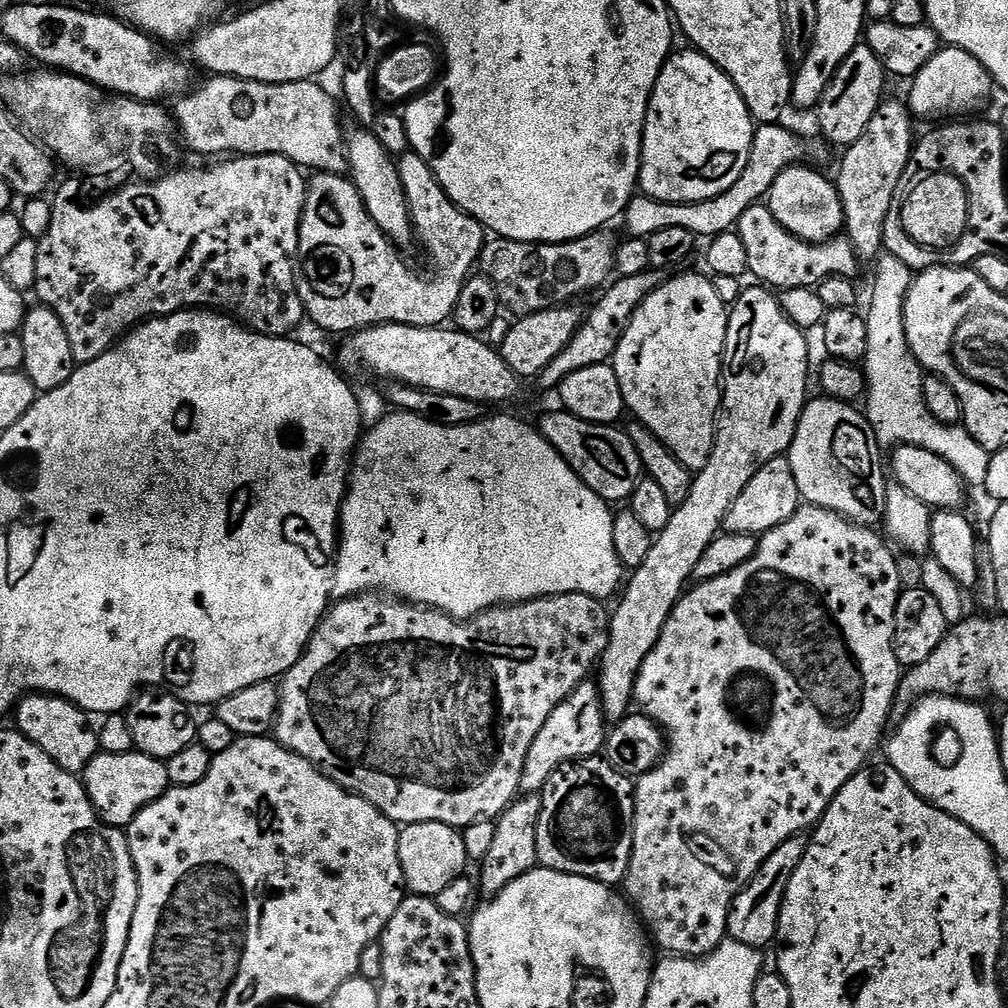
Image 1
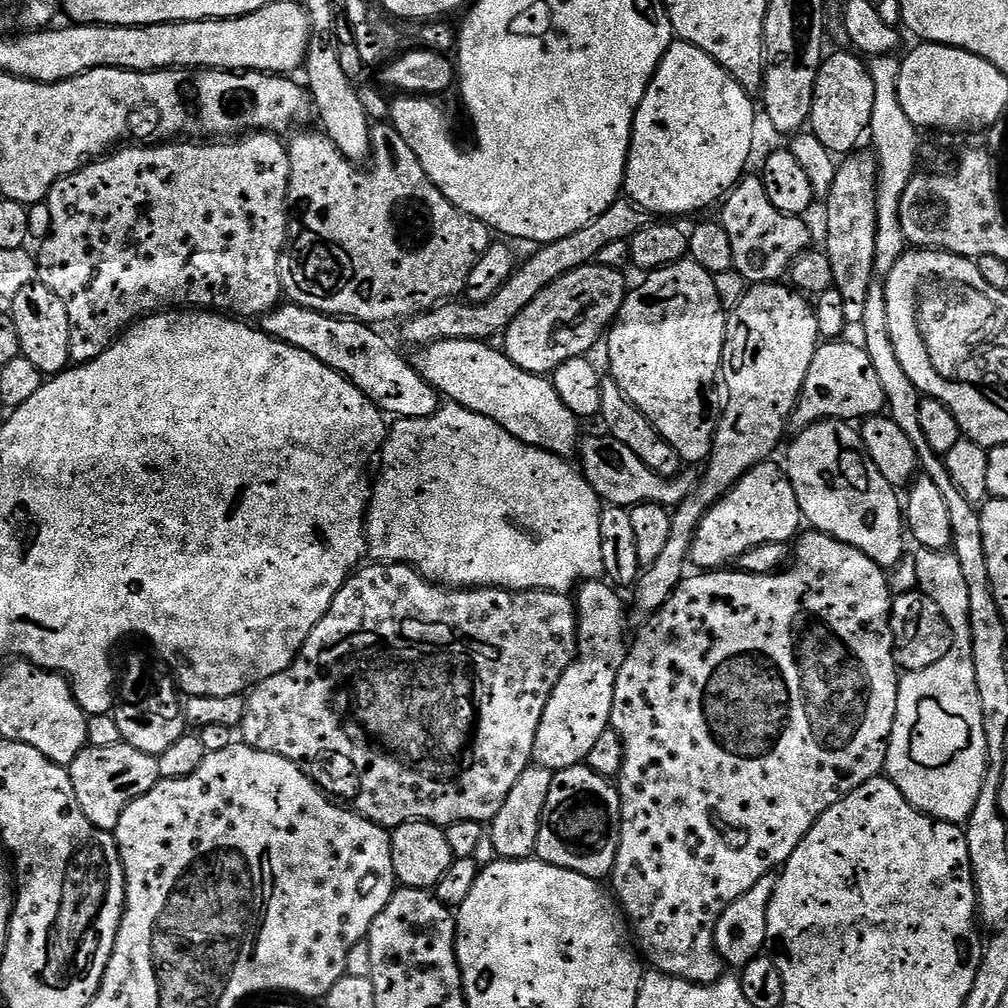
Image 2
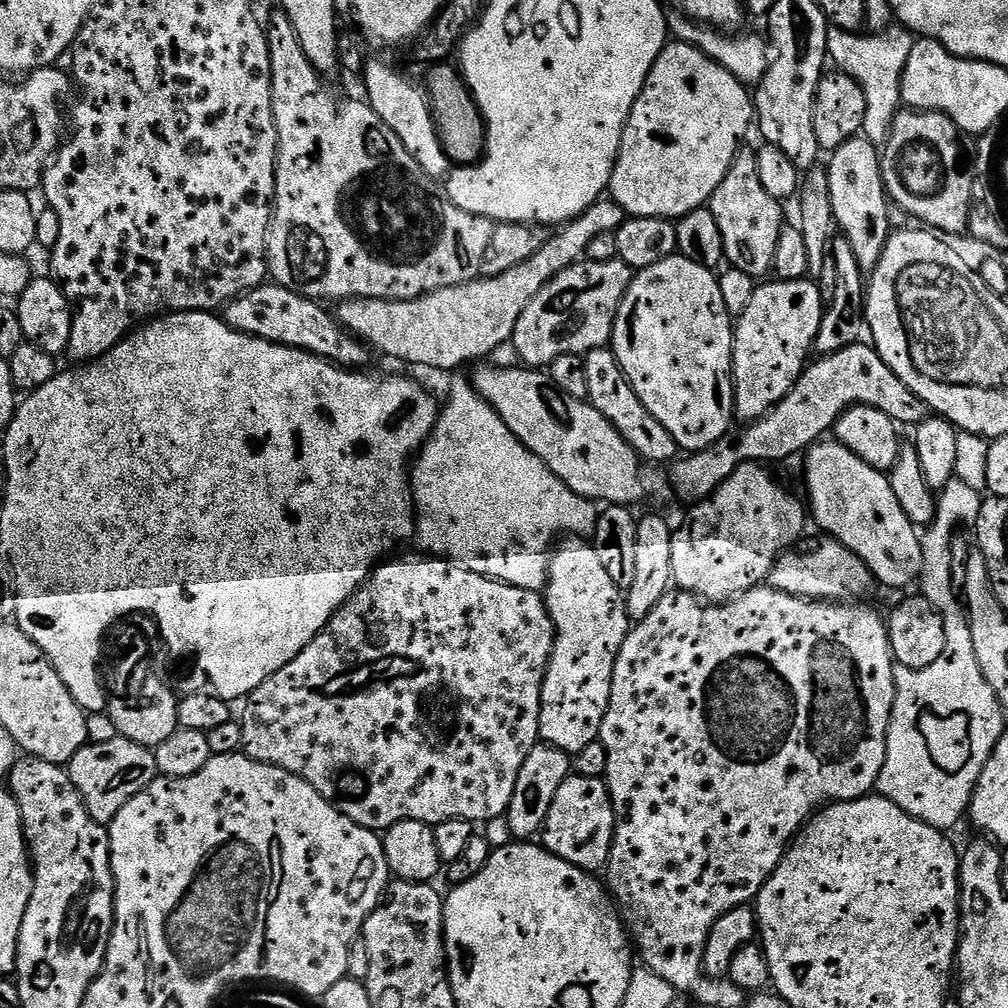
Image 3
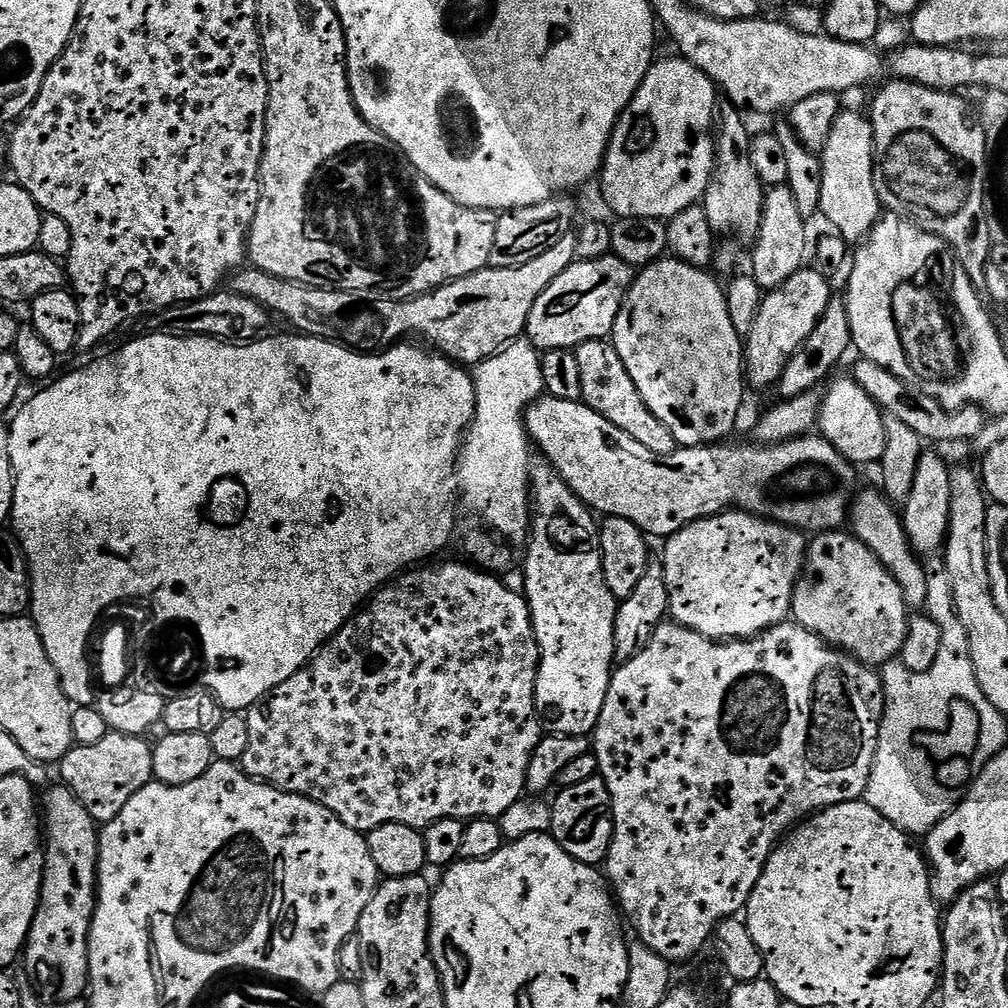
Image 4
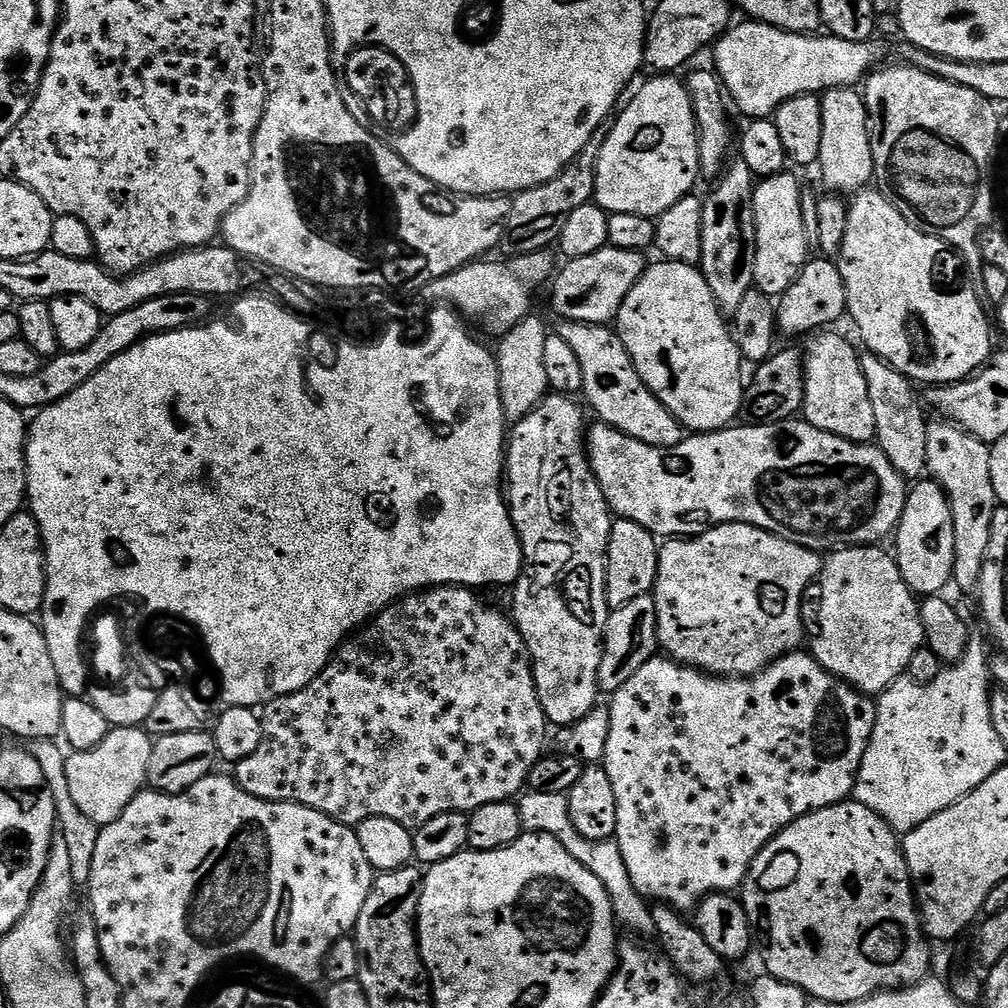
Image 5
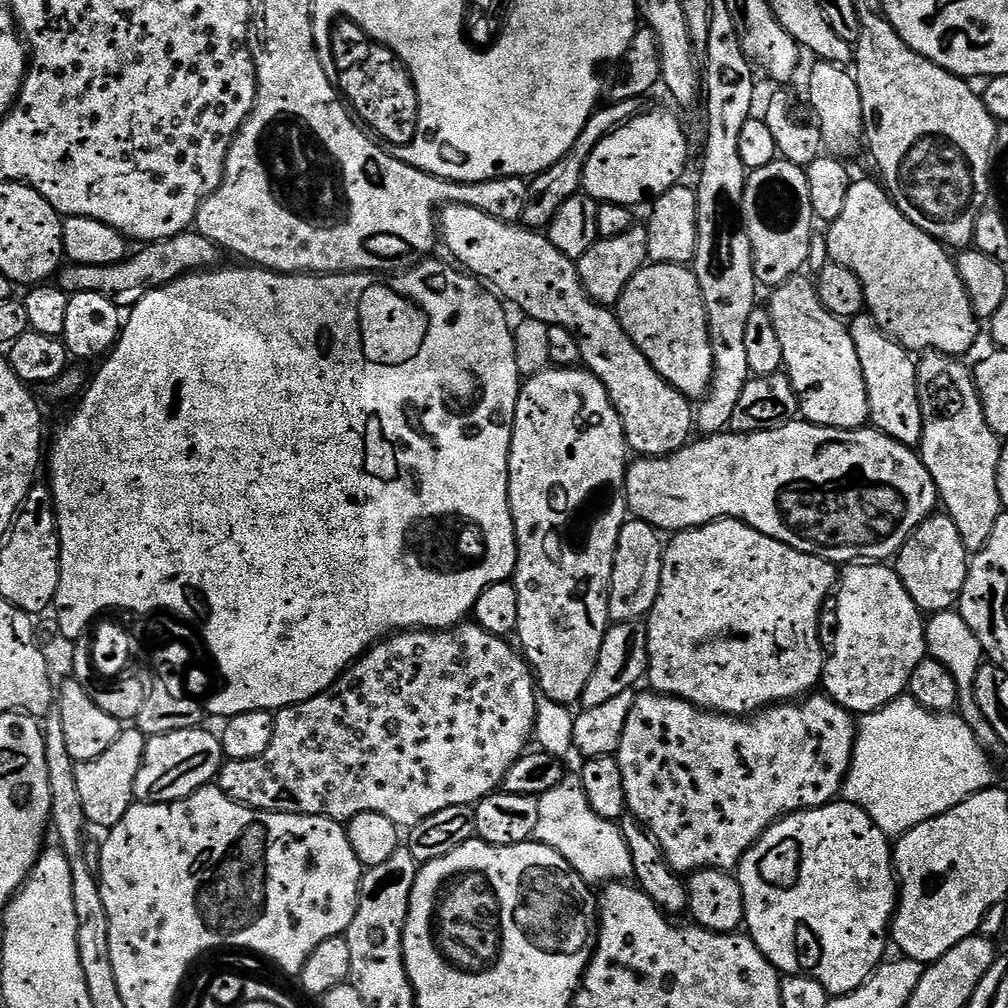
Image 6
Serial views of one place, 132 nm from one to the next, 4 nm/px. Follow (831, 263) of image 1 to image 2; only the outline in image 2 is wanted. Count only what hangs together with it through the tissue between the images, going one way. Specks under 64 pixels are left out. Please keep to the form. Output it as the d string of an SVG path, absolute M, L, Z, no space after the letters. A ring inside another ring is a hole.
M745 175L727 193L723 204L724 213L718 216L718 220L724 225L730 238L730 247L734 253L732 267L749 285L783 281L791 273L792 263L813 247L807 219L787 216L782 210L778 210L778 206L770 202L764 181L759 175Z

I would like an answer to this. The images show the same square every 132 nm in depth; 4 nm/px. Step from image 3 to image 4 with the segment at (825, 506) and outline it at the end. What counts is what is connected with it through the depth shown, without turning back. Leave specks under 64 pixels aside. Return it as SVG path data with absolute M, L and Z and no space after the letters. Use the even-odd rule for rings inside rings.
M883 491L864 492L855 497L850 508L851 531L866 545L872 553L894 574L898 586L904 591L904 601L910 606L926 605L927 570L921 557L912 549L904 522L899 511L894 509L893 501L884 495Z

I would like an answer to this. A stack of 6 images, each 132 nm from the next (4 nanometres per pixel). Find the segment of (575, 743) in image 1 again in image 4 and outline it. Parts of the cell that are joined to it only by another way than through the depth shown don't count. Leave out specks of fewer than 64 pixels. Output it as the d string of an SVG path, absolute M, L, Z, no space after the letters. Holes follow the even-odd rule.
M540 462L537 468L535 465L531 469L530 492L534 497L534 515L530 520L530 535L526 540L528 557L524 560L522 571L523 595L532 611L532 625L540 647L536 715L549 733L557 736L588 736L596 731L596 723L602 714L602 706L612 681L616 660L614 622L618 601L606 586L600 557L600 529L597 517L588 505L573 494L568 483L547 462Z

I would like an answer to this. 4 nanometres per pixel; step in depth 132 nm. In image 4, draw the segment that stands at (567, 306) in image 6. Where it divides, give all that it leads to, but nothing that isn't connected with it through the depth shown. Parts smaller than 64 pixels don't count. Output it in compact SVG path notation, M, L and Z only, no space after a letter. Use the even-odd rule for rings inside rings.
M607 339L582 342L575 348L578 358L578 370L582 373L582 400L591 406L606 422L614 422L618 430L626 430L634 442L642 442L646 450L653 454L665 456L677 450L674 434L670 434L666 422L662 418L654 418L650 406L642 402L642 394L638 394L638 386L634 386L634 378L626 374L626 366L622 366L622 358L618 358L618 350Z

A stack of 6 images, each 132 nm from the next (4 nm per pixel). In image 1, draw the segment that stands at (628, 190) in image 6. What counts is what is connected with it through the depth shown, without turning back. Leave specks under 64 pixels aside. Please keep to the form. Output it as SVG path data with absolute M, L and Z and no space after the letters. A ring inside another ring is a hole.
M695 50L687 51L673 51L658 74L658 82L648 103L640 151L639 191L651 200L671 204L702 202L730 190L738 174L746 170L754 131L752 115L746 102L742 102L742 94L738 94L738 86L734 86L734 82L730 82L710 58Z

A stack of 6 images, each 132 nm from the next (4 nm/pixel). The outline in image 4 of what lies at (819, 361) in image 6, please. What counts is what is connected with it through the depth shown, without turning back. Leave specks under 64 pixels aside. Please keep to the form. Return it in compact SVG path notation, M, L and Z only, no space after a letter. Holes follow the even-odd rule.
M854 378L835 380L827 385L828 393L825 391L822 396L818 421L819 435L828 440L830 446L834 446L834 450L838 450L838 454L842 454L853 466L879 465L882 454L886 454L885 413Z

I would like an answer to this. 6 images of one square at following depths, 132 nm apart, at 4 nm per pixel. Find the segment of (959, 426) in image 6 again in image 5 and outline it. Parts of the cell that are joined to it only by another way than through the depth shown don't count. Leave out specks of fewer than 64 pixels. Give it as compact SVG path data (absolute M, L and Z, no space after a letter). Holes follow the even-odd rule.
M943 418L929 423L926 434L927 471L931 479L948 495L954 514L954 570L952 584L960 588L979 589L984 555L990 546L994 514L998 507L996 491L990 478L990 448L964 432L957 424Z

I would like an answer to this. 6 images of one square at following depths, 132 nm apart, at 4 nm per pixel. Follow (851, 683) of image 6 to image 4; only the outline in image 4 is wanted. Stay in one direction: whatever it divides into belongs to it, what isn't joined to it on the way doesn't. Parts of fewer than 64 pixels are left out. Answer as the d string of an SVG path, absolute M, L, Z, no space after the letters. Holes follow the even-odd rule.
M848 530L815 533L806 548L806 568L808 573L797 580L792 595L790 616L795 623L818 634L833 648L852 653L869 666L883 666L899 657L906 642L910 605L904 601L904 591L894 574L882 566L879 558L856 535Z

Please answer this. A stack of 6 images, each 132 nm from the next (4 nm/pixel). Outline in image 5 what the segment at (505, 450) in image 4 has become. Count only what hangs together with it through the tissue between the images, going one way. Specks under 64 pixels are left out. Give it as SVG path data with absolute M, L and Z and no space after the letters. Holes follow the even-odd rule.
M529 314L521 324L516 324L510 331L505 332L499 341L500 352L495 353L500 371L500 393L504 415L509 421L521 420L526 414L549 395L548 379L546 378L546 365L544 364L544 348L546 338L550 335L547 328L536 314Z

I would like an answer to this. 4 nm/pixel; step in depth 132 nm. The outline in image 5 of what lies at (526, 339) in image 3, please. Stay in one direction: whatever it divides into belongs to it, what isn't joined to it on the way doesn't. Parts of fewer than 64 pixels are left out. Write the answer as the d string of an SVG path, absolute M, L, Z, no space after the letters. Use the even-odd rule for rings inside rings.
M609 246L594 254L586 254L586 258L567 261L559 269L551 285L561 317L583 324L611 325L618 310L622 310L622 302L626 302L626 294L630 294L630 290L634 290L634 286L642 278L646 267L644 259L646 256L643 252Z

